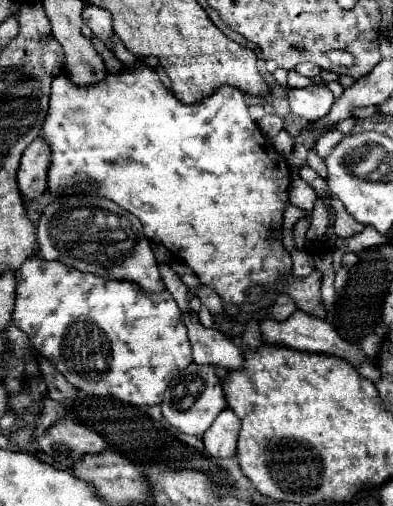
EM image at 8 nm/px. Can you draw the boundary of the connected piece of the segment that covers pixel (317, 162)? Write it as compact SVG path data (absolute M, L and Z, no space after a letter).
M315 146L307 152L307 164L319 174L319 176L323 176L323 172L325 172L325 168L323 168L323 160L319 158L319 154L317 154L317 150L315 150Z

